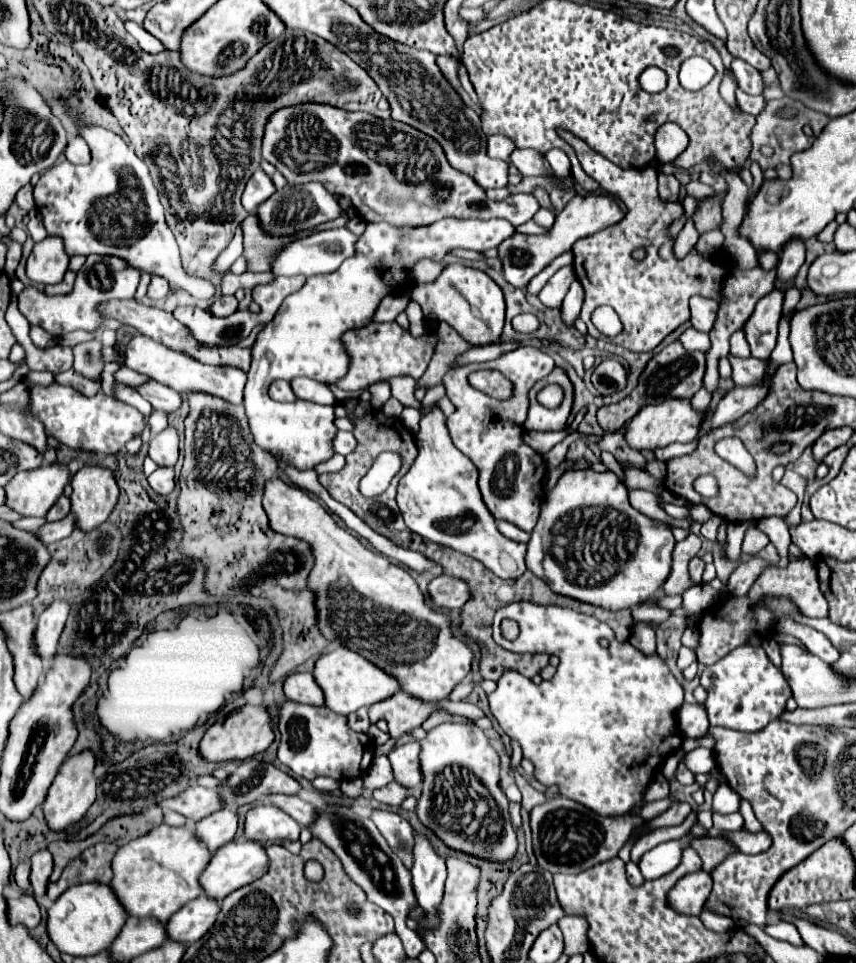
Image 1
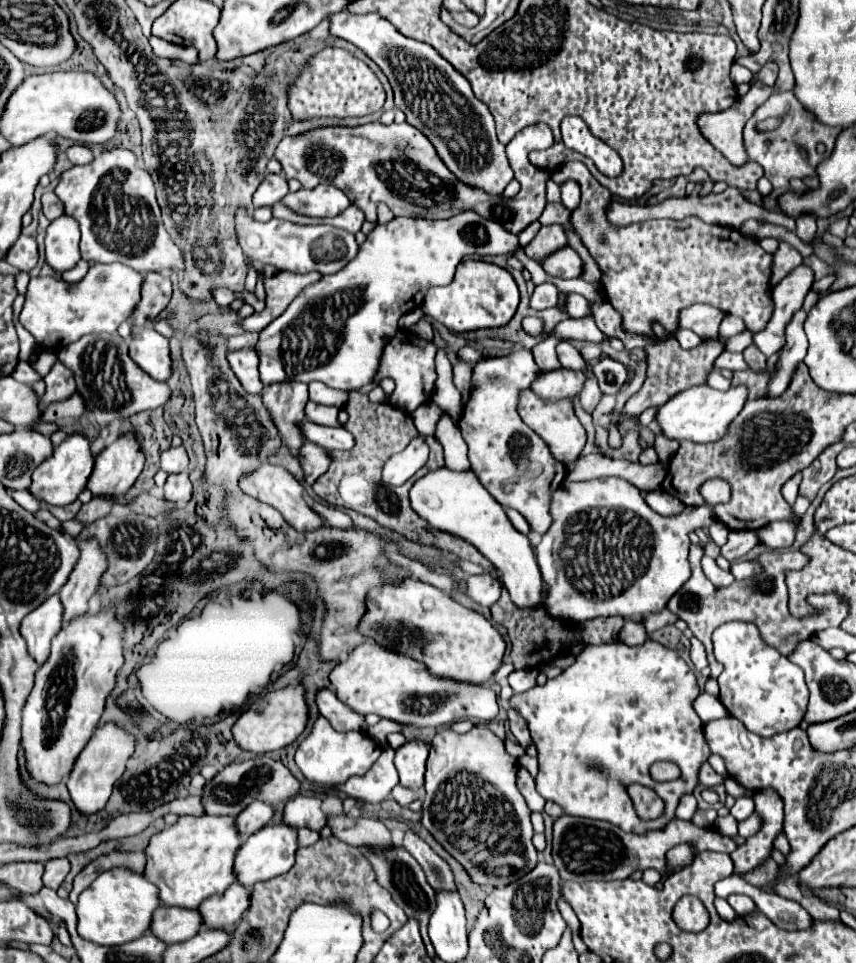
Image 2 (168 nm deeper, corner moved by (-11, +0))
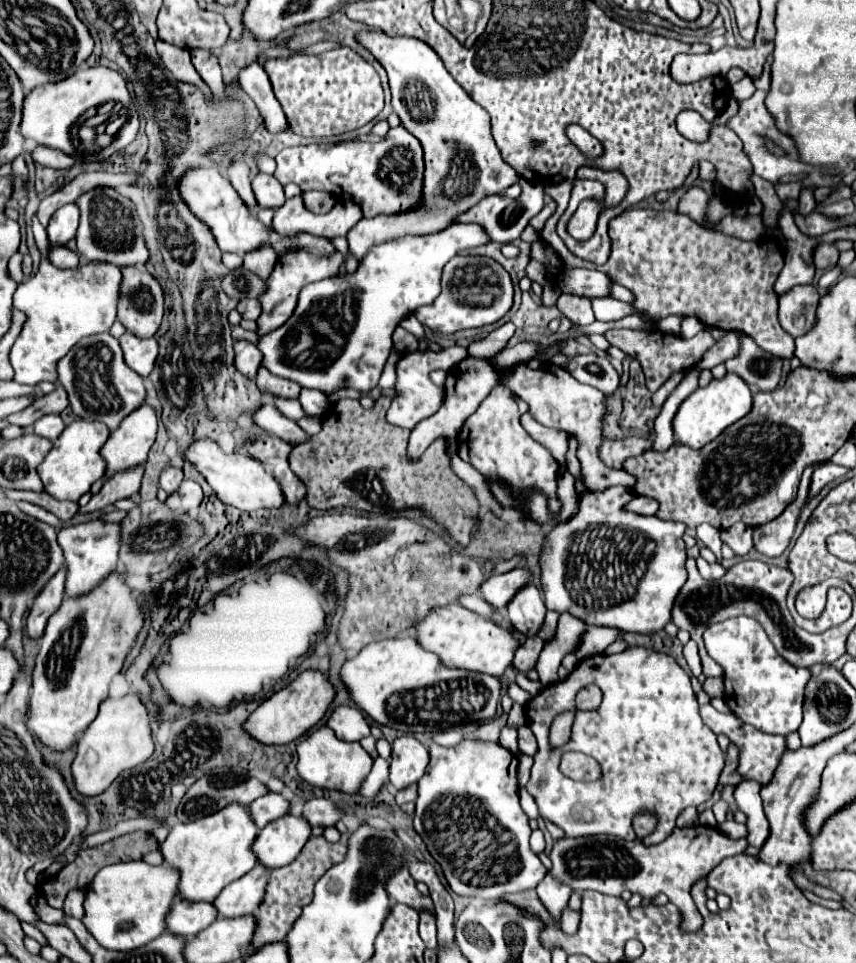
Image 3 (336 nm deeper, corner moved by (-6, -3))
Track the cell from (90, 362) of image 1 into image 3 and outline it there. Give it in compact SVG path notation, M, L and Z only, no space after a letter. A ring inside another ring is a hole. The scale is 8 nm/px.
M97 333L81 339L57 365L59 383L69 395L73 413L81 419L101 421L111 431L145 401L145 385L141 375L131 371L123 361L119 341L111 333Z

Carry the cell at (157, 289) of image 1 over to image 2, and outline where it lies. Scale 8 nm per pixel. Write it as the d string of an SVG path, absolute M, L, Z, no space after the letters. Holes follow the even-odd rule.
M150 272L142 284L142 300L134 310L134 326L150 324L170 302L172 282L168 276Z

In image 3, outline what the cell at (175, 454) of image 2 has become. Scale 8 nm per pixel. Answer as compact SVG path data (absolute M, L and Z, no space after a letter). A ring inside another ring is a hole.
M165 467L161 477L159 477L159 487L167 491L167 495L175 493L179 489L183 481L183 471L181 469L175 469L175 467Z

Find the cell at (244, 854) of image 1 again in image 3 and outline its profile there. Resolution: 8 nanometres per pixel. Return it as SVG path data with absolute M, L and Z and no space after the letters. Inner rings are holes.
M285 815L259 831L253 843L253 851L259 863L265 863L269 869L277 869L289 865L299 855L309 837L311 825L305 817Z

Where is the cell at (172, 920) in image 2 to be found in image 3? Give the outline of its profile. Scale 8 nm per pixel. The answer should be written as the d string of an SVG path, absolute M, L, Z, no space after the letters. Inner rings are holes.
M181 899L173 903L169 911L169 931L183 935L183 937L193 937L205 927L209 927L217 919L217 907L207 901L187 901Z

